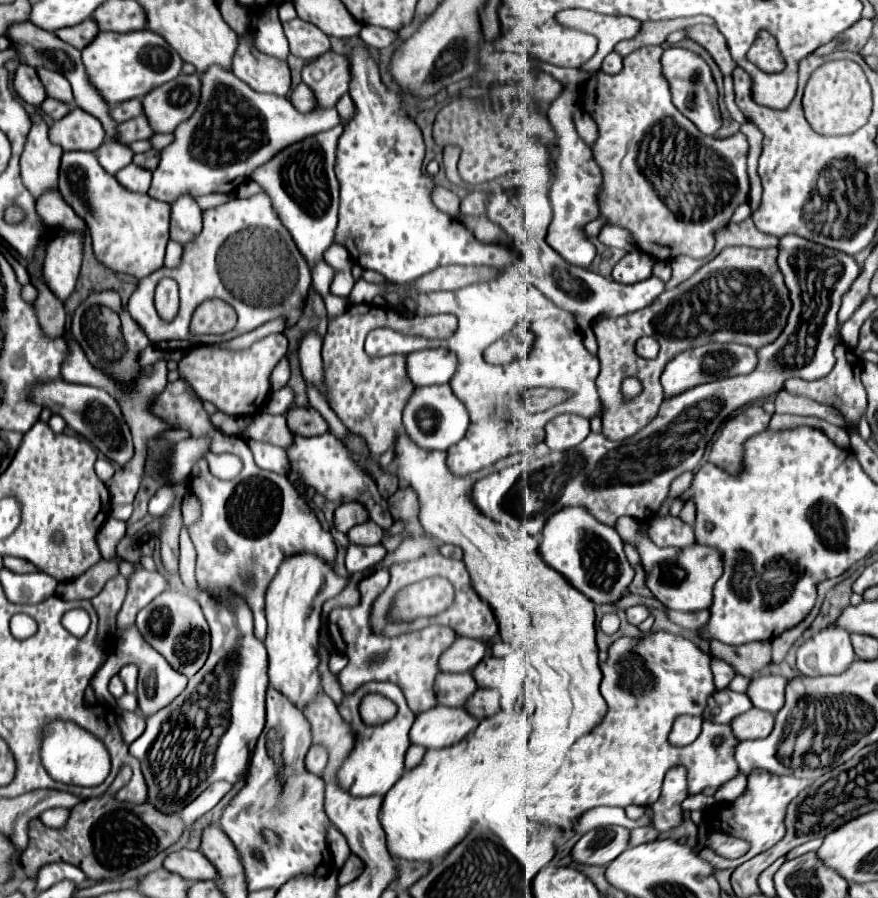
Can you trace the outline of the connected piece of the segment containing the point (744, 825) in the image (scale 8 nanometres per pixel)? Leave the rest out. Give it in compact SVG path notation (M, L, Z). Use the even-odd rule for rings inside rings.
M752 770L746 780L748 780L748 784L746 784L746 790L744 790L744 794L740 798L736 798L728 806L716 806L716 808L704 810L704 824L708 826L708 830L732 834L732 836L744 838L744 840L748 840L752 844L750 852L746 856L738 858L738 860L718 858L718 854L712 848L704 848L700 852L700 856L704 860L712 862L714 868L738 868L742 862L766 852L776 842L780 842L784 838L784 832L786 832L786 828L784 828L786 806L790 804L790 800L794 800L794 796L798 796L800 790L810 786L808 780L794 778L794 776L774 776L774 774L766 772L766 770Z

